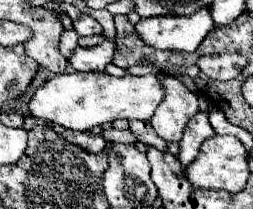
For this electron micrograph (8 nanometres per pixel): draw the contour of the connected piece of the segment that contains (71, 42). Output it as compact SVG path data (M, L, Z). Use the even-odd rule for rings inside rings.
M63 30L61 42L59 42L59 50L71 54L77 48L77 40L79 40L79 36L75 34L75 30Z

